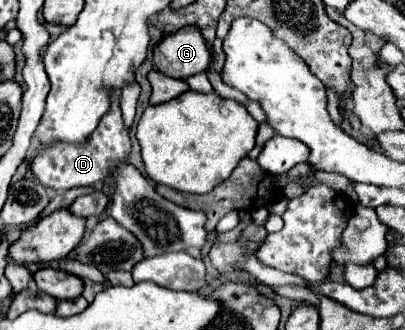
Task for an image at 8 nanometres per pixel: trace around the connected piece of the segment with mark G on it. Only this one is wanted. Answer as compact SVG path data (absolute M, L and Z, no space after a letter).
M184 26L154 46L154 66L170 78L186 80L206 72L210 62L212 52L208 40L196 26Z

